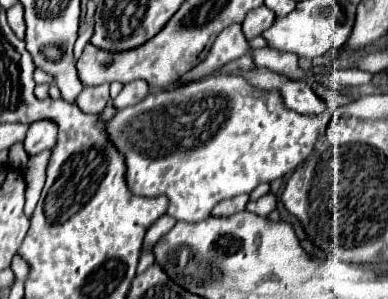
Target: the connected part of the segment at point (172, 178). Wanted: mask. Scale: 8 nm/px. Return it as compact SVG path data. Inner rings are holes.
M212 74L206 76L202 80L178 86L174 90L168 92L150 92L142 102L122 108L114 114L112 120L106 122L108 126L108 138L112 138L112 142L116 142L116 150L120 150L120 154L124 154L126 160L126 184L130 190L134 190L136 196L168 196L170 206L168 206L168 216L182 220L182 222L200 222L204 218L210 216L212 208L226 198L234 198L238 194L250 194L258 184L262 182L274 182L278 178L282 178L288 172L294 172L296 166L312 152L316 138L322 134L322 130L326 128L330 120L330 112L324 112L320 116L302 116L302 114L294 114L292 110L288 110L278 94L278 90L256 90L252 84L248 84L242 76L224 76L224 74Z

